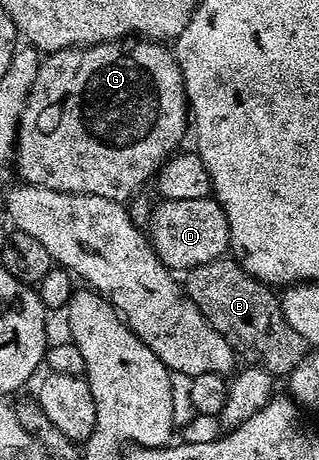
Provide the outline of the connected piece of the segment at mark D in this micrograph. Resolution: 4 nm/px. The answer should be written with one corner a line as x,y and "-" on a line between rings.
216,198
195,201
161,199
149,219
147,239
164,267
173,273
184,273
222,258
230,250
229,222

